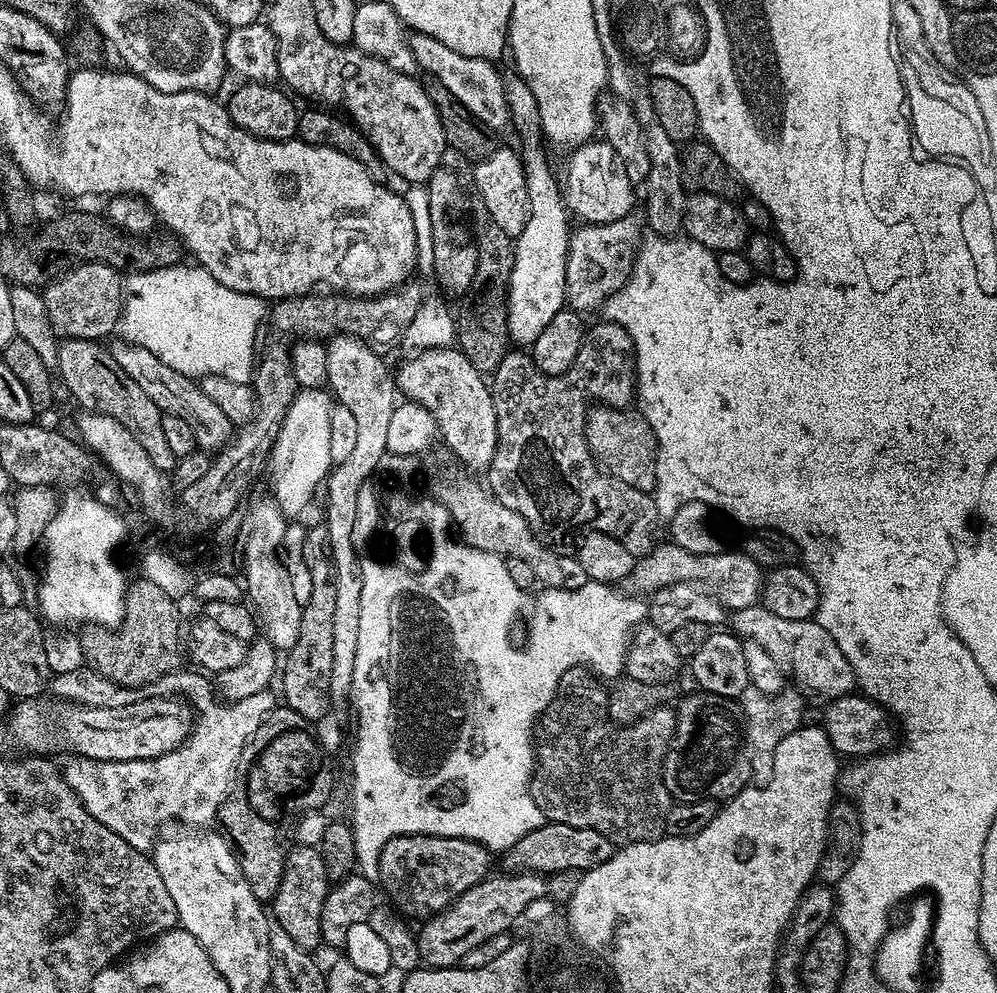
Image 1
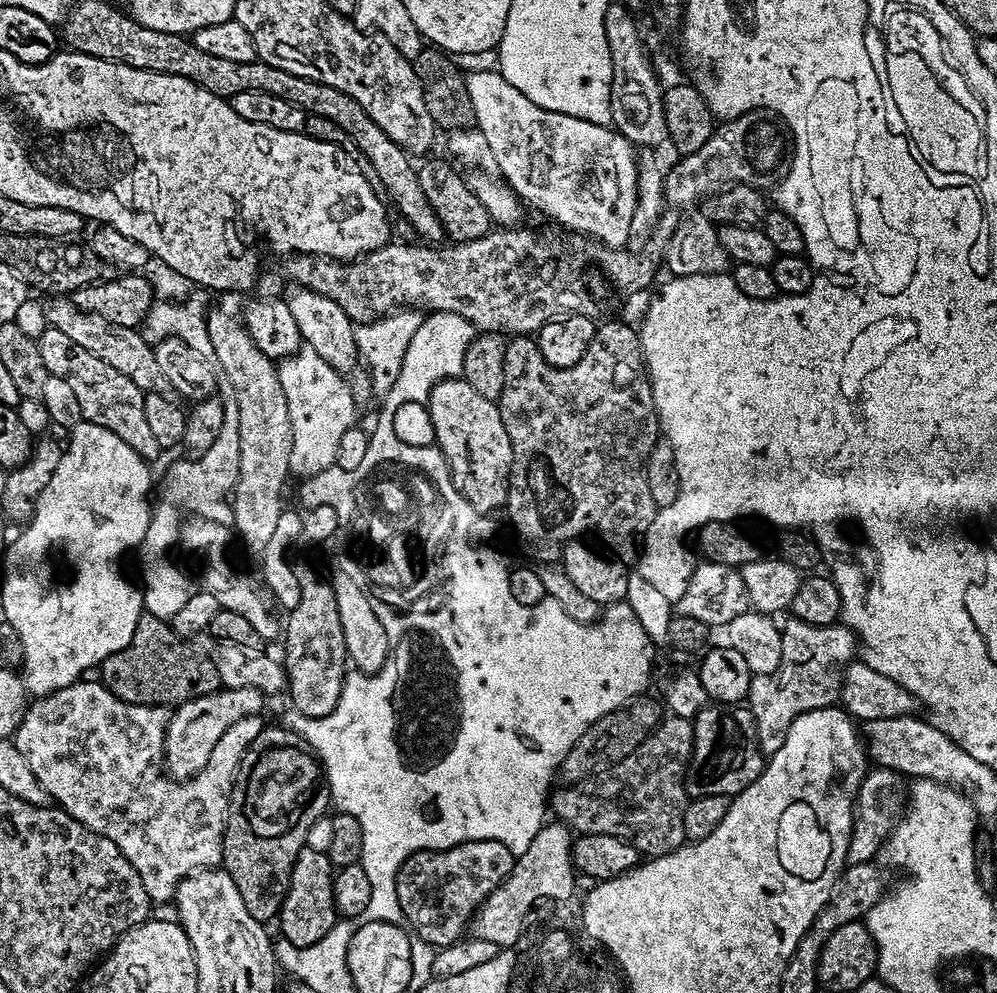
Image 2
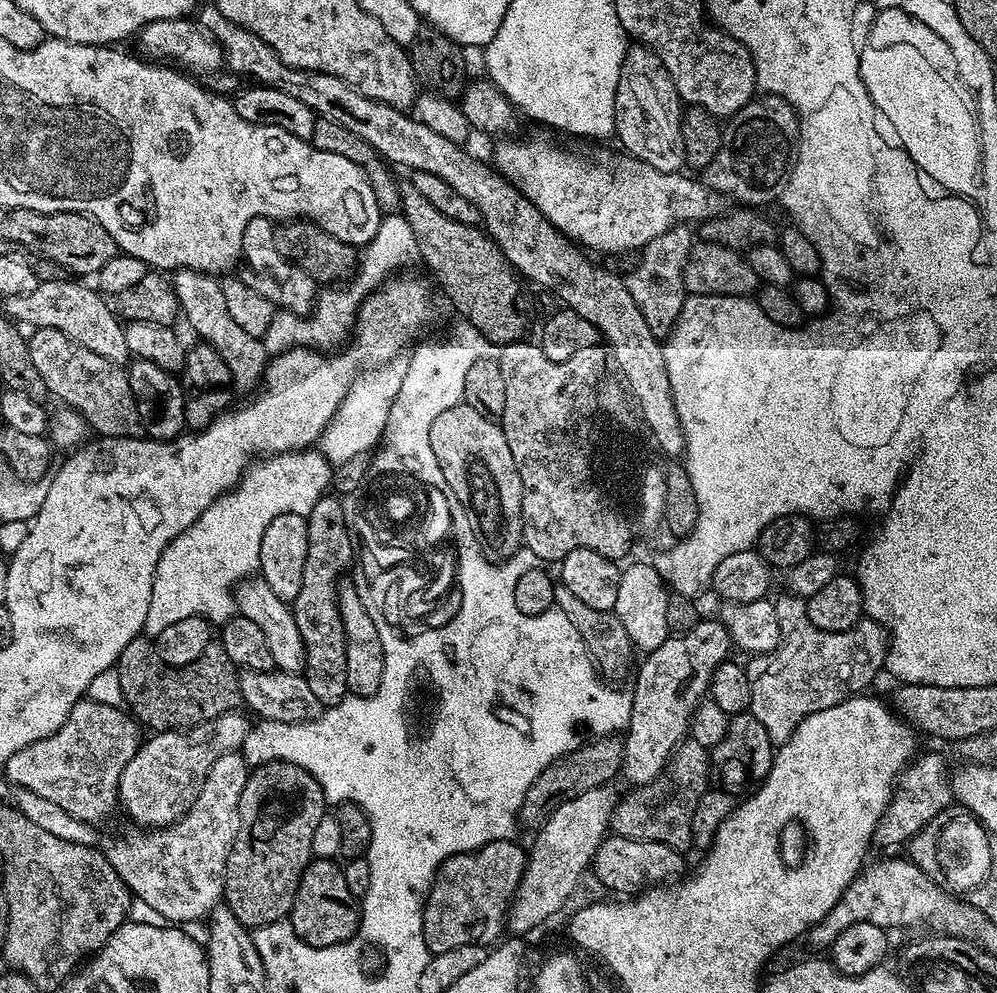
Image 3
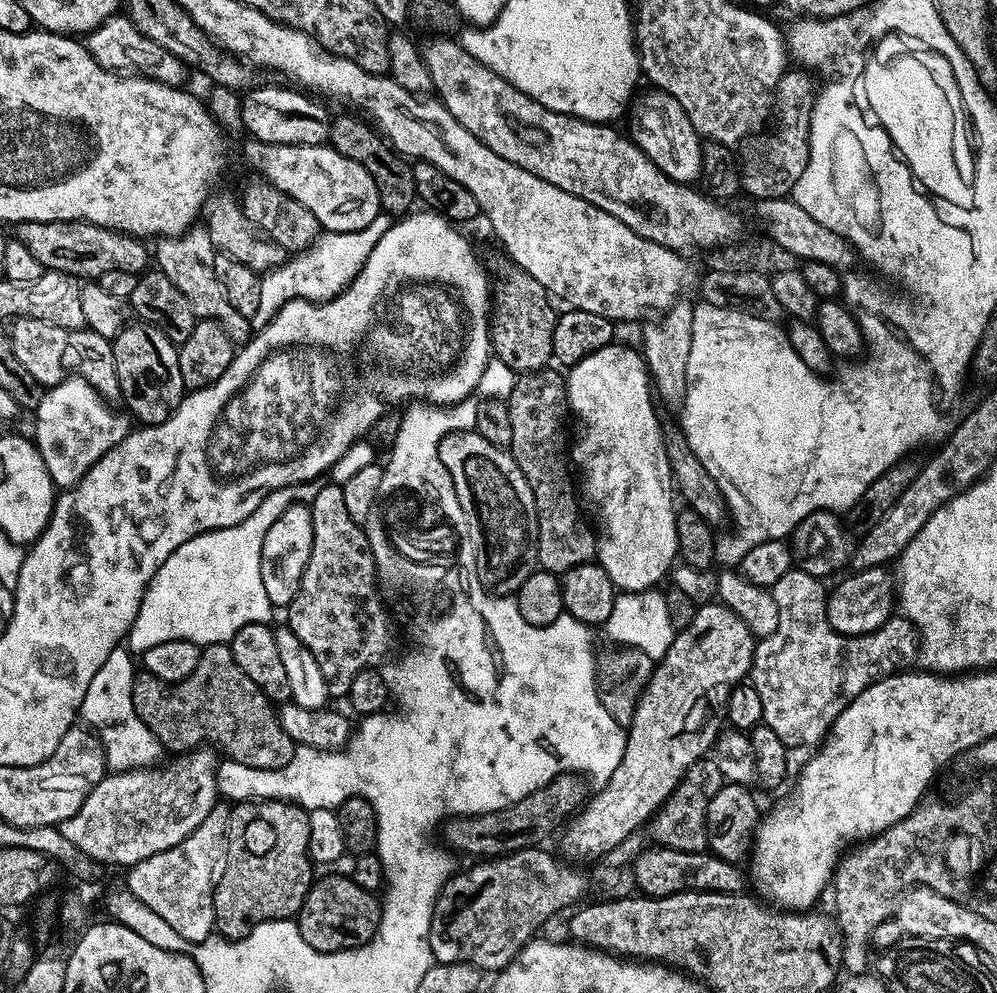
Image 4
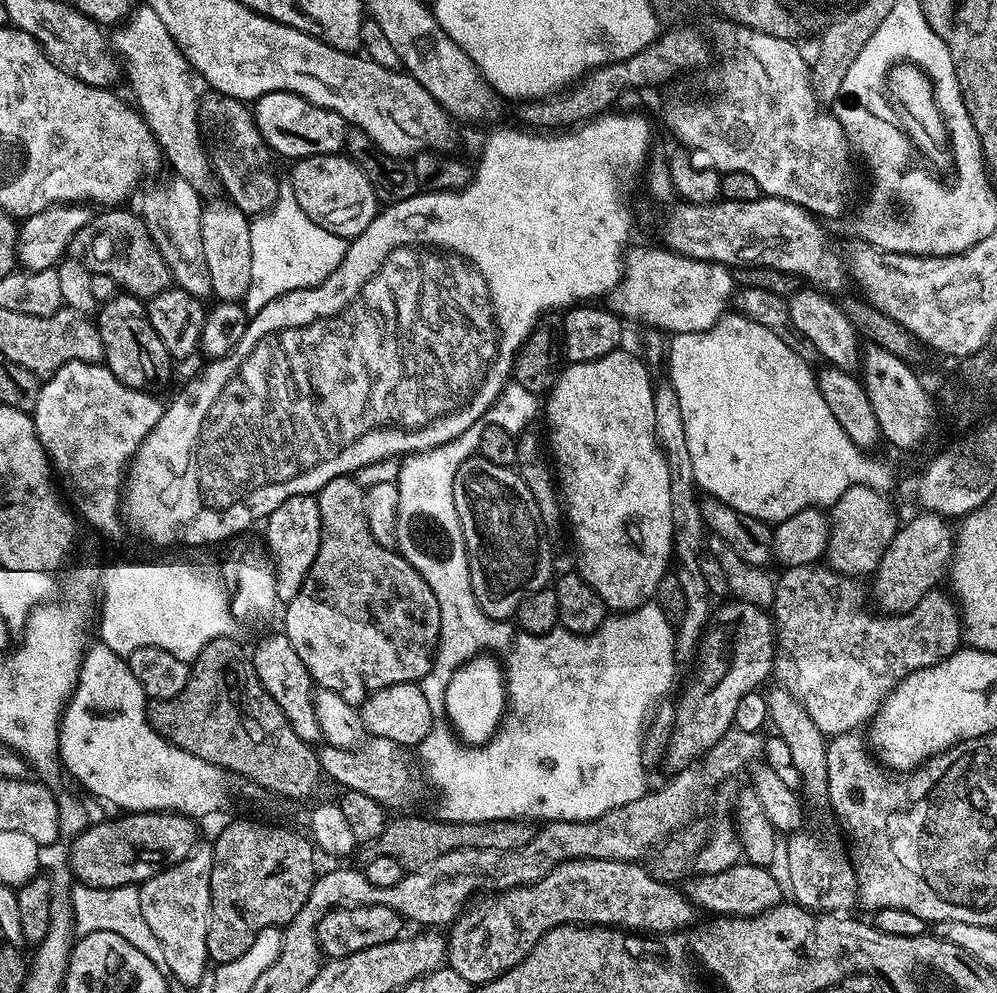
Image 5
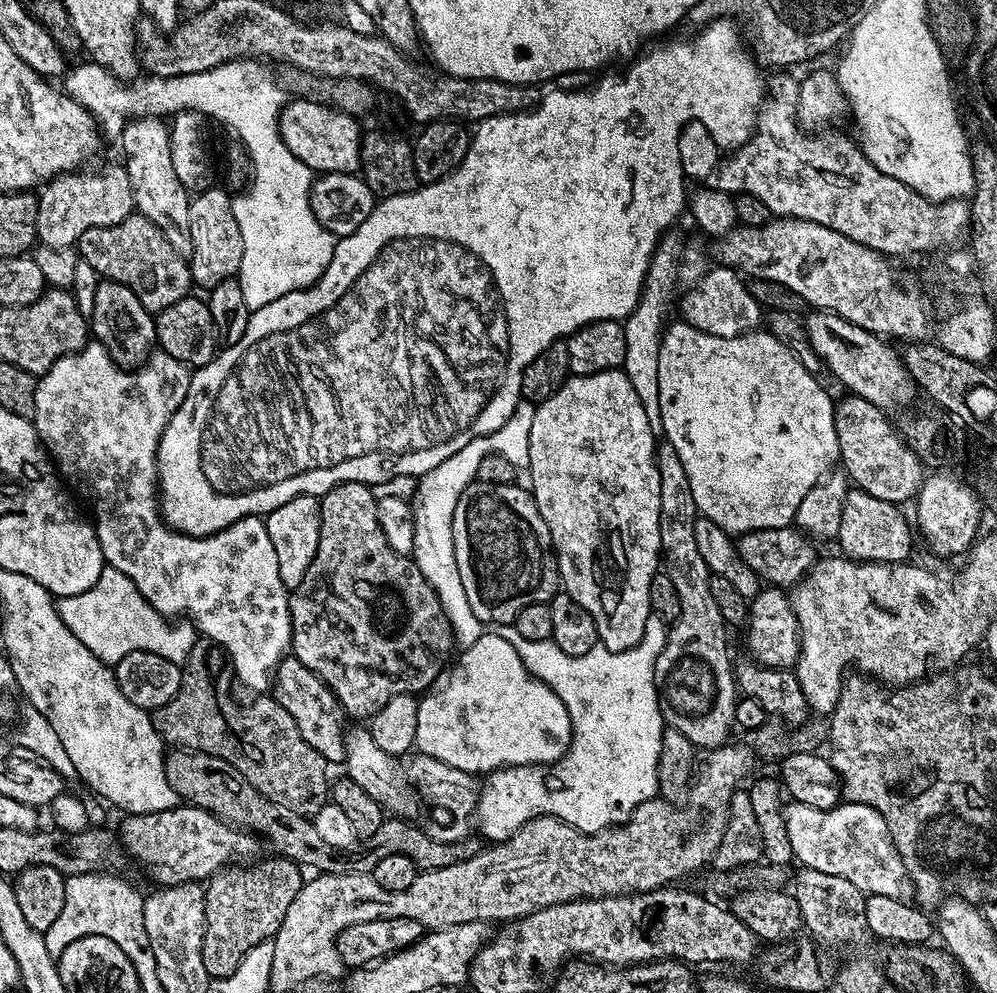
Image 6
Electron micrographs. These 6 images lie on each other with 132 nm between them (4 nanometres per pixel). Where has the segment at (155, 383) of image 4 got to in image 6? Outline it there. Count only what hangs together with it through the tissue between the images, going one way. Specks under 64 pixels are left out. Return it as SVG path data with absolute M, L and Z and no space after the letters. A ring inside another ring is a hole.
M101 279L94 290L94 310L90 317L90 332L95 343L101 344L109 358L120 368L135 370L144 367L157 347L156 321L153 313L138 302L134 290L113 280Z

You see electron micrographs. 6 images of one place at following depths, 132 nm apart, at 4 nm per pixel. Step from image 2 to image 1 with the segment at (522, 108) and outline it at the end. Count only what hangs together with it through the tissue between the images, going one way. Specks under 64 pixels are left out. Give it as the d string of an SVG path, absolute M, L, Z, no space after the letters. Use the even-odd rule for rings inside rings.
M412 32L409 35L410 50L414 50L414 58L418 58L418 66L421 73L438 78L442 86L470 114L474 114L480 119L481 124L499 130L509 119L506 102L506 90L504 89L505 77L496 69L497 65L491 60L482 58L466 58L466 54L458 54L458 50L450 50L450 46L445 46L443 42L438 42L438 38L430 38L430 34ZM596 138L587 144L571 149L568 173L562 176L562 191L567 210L577 221L590 224L605 224L622 218L633 211L632 192L634 186L626 178L626 170L615 150L603 139Z

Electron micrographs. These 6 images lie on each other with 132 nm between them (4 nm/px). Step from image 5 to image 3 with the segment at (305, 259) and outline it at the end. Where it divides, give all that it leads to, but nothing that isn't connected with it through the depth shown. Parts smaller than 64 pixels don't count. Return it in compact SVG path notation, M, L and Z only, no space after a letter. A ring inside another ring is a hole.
M402 214L384 216L378 226L378 234L374 234L369 244L363 245L351 279L343 286L325 287L319 293L314 311L307 318L294 312L277 311L264 332L264 349L270 354L279 354L307 345L309 342L316 346L324 346L320 344L326 343L328 339L336 342L347 332L349 335L350 325L355 321L361 304L393 273L400 270L395 268L400 268L419 256L420 243L414 238L414 230L410 230L410 222L406 222Z

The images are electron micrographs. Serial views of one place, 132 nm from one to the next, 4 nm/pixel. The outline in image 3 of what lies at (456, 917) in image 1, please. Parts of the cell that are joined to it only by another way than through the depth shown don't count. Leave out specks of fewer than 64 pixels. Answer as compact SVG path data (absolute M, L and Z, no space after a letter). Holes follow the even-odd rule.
M605 786L578 794L578 798L558 806L558 810L554 810L554 814L550 814L548 821L535 833L536 841L528 852L528 865L524 867L520 889L508 909L506 928L509 933L520 938L527 937L547 925L553 919L551 916L569 903L578 880L589 871L598 846L609 835L612 811L618 799L617 793L612 793L612 790Z

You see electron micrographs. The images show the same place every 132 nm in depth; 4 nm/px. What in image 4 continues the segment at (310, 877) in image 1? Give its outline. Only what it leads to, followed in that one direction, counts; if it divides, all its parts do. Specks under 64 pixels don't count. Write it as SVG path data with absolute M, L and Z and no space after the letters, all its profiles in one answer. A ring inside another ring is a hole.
M351 875L324 876L313 883L298 913L302 938L319 952L341 952L362 946L374 938L380 921L381 901L377 893L362 890Z

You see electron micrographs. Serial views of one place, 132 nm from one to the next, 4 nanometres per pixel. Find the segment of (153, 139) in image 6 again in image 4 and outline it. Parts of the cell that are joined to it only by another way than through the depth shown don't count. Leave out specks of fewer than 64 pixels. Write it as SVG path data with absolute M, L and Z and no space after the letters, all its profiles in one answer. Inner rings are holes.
M193 226L186 232L181 232L178 236L165 236L157 239L154 244L154 264L159 271L166 274L166 278L170 278L170 282L174 282L174 286L178 286L178 290L182 290L182 294L186 297L186 302L190 302L190 310L194 310L197 318L202 320L216 320L226 330L226 334L230 334L233 345L243 346L248 343L253 335L254 329L250 320L238 314L227 298L226 290L222 283L218 282L215 273L215 258L218 255L216 247L210 242L210 234L207 227Z

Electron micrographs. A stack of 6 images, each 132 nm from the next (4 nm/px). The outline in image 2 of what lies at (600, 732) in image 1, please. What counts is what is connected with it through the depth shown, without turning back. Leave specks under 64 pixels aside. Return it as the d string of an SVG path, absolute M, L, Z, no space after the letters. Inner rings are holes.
M665 715L654 733L662 744L677 744L680 752L671 752L668 748L648 748L647 743L640 744L634 754L622 758L620 764L611 770L605 770L589 779L569 783L568 788L553 791L552 812L557 821L567 824L576 834L610 834L636 845L637 849L648 848L649 857L661 856L684 847L684 811L690 799L684 778L688 771L688 759L692 757L694 736L692 721L681 716Z

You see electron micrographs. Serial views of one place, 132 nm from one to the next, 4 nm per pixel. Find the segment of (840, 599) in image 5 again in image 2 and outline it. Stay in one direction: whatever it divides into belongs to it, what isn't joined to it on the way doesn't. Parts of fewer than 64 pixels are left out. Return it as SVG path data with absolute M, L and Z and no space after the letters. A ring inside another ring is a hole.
M795 618L782 624L782 662L769 676L753 676L746 707L756 725L756 741L765 757L782 746L790 730L790 722L798 714L830 708L837 703L842 683L842 666L853 663L858 652L856 635L843 626L819 628Z

